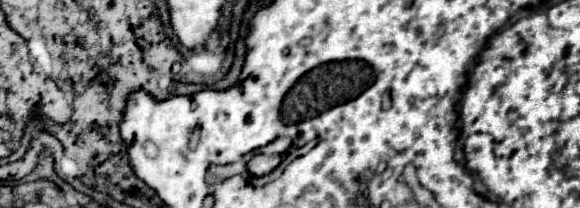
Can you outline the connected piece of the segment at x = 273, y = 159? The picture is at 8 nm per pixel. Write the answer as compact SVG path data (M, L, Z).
M259 154L247 165L247 171L251 177L259 177L268 174L278 166L286 155L265 155Z

